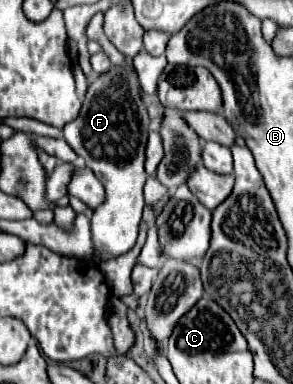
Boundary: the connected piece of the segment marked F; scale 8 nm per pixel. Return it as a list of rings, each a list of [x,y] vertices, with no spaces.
[[[126,58],[124,66],[112,66],[88,86],[76,120],[64,126],[66,142],[78,156],[84,158],[86,166],[98,176],[98,180],[106,188],[104,202],[92,214],[94,246],[106,258],[126,254],[136,244],[144,208],[142,188],[148,176],[144,170],[148,132],[150,116],[146,104],[142,102],[140,82],[130,58]]]

